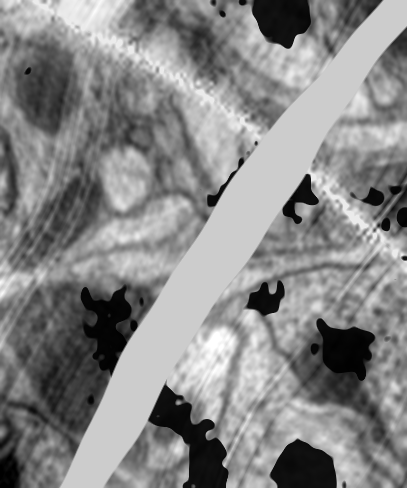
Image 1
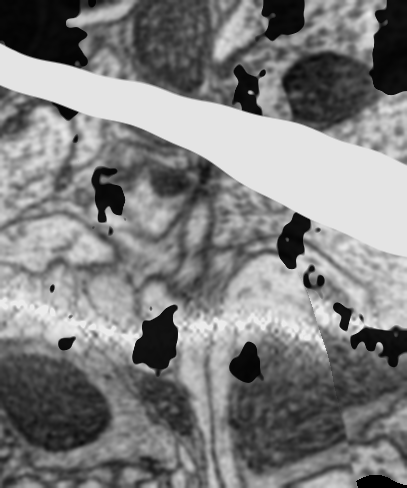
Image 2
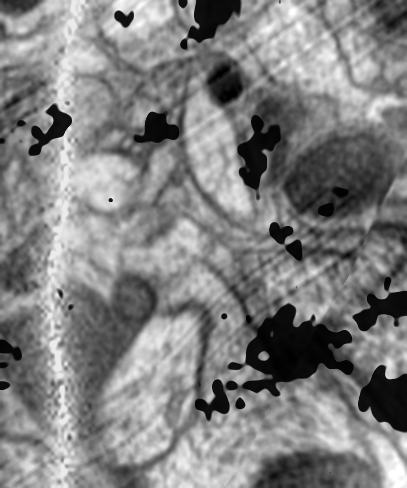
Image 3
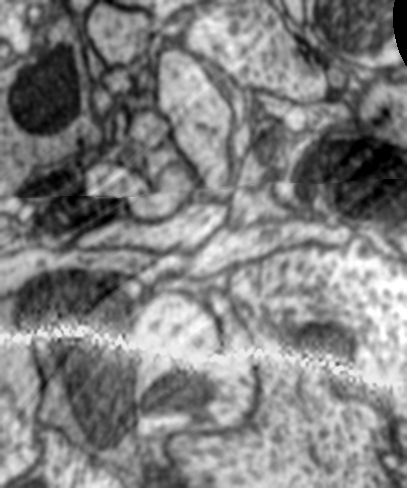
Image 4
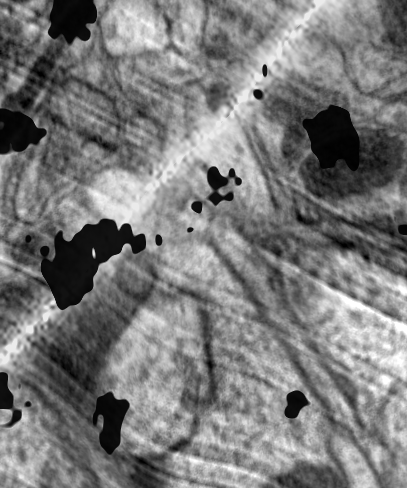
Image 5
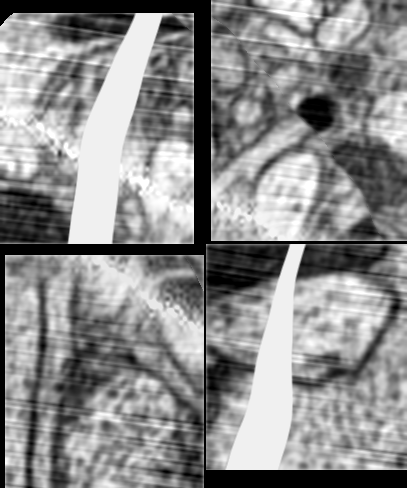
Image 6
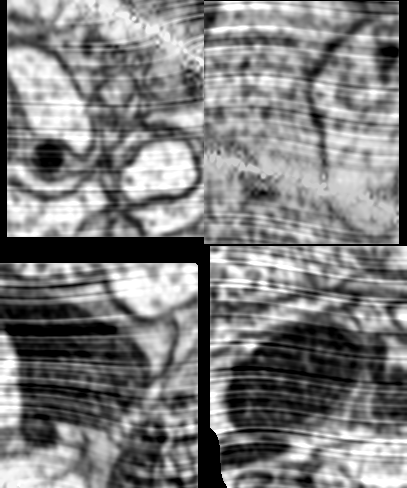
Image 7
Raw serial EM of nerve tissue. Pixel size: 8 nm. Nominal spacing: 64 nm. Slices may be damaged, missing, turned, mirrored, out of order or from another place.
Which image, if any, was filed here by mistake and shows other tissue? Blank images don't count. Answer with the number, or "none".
none

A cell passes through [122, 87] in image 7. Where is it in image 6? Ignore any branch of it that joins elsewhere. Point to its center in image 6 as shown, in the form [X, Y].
[245, 111]

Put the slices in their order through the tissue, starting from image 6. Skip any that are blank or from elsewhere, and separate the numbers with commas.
6, 5, 3, 7, 1, 4, 2

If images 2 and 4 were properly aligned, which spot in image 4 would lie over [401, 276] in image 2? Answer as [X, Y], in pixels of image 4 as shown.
[270, 465]

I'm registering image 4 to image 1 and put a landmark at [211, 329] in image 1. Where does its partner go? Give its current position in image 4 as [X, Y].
[179, 306]

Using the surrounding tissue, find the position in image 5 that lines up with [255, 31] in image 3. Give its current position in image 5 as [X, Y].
[252, 56]

